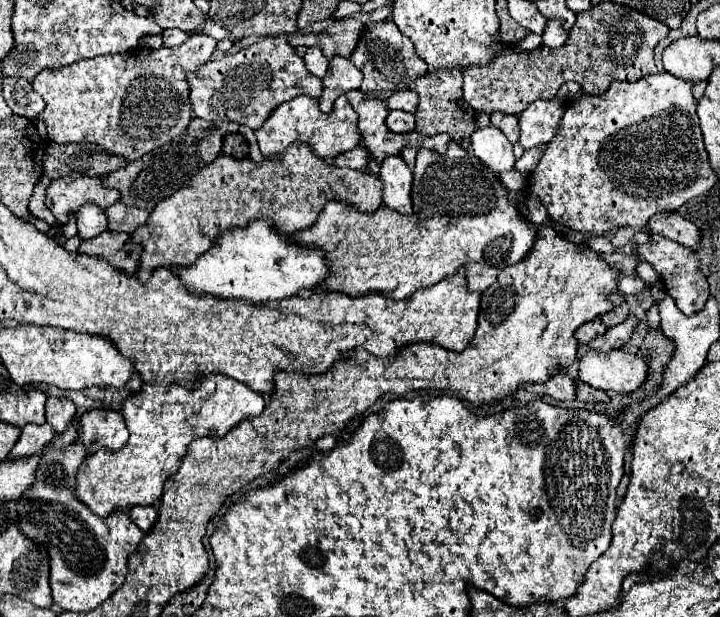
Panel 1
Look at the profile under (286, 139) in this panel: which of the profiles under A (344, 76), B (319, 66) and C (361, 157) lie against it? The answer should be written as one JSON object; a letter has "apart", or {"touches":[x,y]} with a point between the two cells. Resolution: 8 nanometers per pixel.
{"A":{"touches":[332,106]},"B":"apart","C":{"touches":[346,151]}}

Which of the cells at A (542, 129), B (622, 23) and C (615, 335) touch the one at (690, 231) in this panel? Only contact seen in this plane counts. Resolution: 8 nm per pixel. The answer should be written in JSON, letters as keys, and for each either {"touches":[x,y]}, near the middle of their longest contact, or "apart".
{"A":"apart","B":"apart","C":"apart"}

